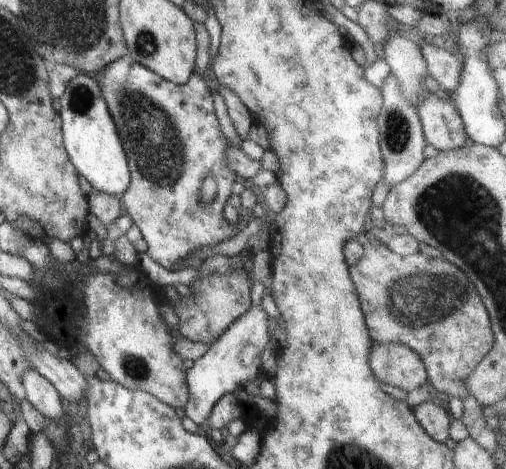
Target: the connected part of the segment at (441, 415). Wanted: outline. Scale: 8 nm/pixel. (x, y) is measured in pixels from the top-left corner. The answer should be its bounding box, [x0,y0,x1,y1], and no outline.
[413,398,452,444]

